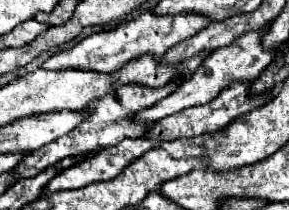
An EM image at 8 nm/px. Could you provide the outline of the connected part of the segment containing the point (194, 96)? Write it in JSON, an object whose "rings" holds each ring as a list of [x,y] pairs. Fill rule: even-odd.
{"rings":[[[249,33],[247,37],[239,37],[239,45],[235,45],[235,49],[219,49],[219,53],[211,53],[211,57],[207,57],[199,69],[183,83],[179,85],[179,89],[171,95],[167,95],[165,99],[157,101],[155,105],[141,109],[139,113],[133,115],[135,121],[139,123],[147,123],[147,121],[159,121],[167,115],[179,113],[187,107],[195,107],[195,105],[205,105],[209,101],[213,101],[223,89],[231,87],[235,81],[255,81],[255,77],[259,77],[259,73],[271,63],[273,53],[263,53],[263,49],[259,49],[259,37],[263,33]]]}

